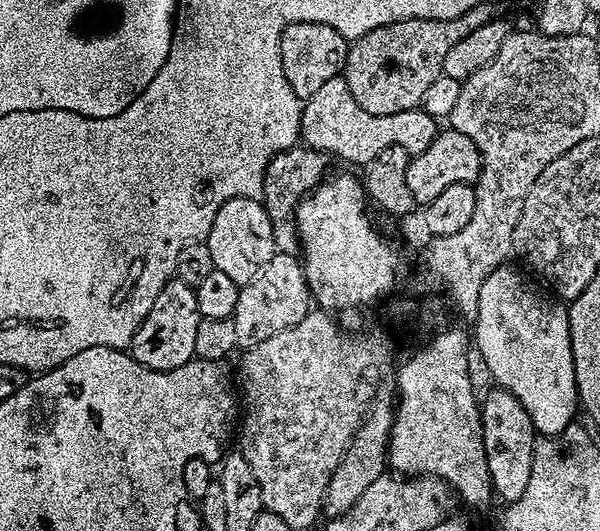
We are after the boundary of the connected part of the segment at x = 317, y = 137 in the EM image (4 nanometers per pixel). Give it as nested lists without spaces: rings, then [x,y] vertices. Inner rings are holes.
[[[340,74],[329,78],[329,82],[305,101],[299,135],[308,148],[327,152],[332,158],[340,156],[351,164],[366,166],[381,154],[381,150],[389,150],[389,146],[405,146],[411,157],[421,155],[441,131],[440,125],[435,124],[438,124],[436,117],[424,112],[422,107],[405,110],[401,114],[369,114],[369,110],[361,110],[361,106],[357,106],[357,98],[353,98],[349,90],[346,75]]]

